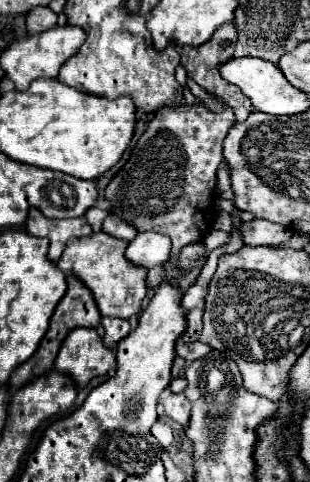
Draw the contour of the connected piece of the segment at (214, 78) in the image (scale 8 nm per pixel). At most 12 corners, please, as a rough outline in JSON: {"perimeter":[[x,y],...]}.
{"perimeter":[[231,22],[195,50],[181,50],[187,76],[233,108],[237,122],[253,112],[219,64],[233,58]]}

